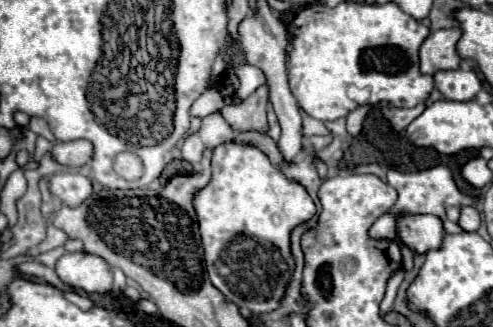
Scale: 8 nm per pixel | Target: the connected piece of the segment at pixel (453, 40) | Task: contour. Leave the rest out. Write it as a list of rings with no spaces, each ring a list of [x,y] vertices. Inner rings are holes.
[[[443,28],[431,32],[421,44],[421,72],[435,74],[437,70],[457,70],[461,56],[457,54],[457,40],[461,38],[461,28]]]

